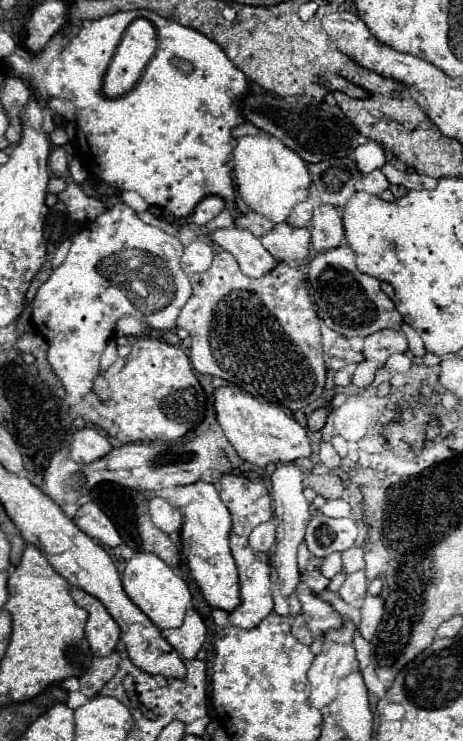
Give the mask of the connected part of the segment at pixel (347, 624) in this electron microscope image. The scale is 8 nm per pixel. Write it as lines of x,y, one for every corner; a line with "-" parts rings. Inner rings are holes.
343,619
341,627
333,627
333,631
325,631
323,647
315,655
315,661
307,671
307,679
309,679
309,685
311,685
311,705
313,707
321,709
329,701
333,701
335,695
337,695
339,681
353,673
353,661
355,661
353,637
355,637
355,629
357,629
357,625
351,619

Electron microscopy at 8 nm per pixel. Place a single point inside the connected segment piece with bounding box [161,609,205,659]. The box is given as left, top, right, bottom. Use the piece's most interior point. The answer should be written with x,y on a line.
186,640

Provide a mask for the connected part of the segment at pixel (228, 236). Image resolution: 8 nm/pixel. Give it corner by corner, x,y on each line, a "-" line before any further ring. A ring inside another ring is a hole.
237,225
213,231
211,239
221,249
229,251
235,257
239,269
247,277
261,277
265,271
269,271
275,265
275,259
261,247
259,237

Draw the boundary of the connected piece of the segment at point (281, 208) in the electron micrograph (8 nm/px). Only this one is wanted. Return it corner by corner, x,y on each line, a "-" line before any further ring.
255,133
237,139
233,147
233,165
235,181
245,203
273,223
285,221
291,209
307,197
311,181
305,161
269,133

